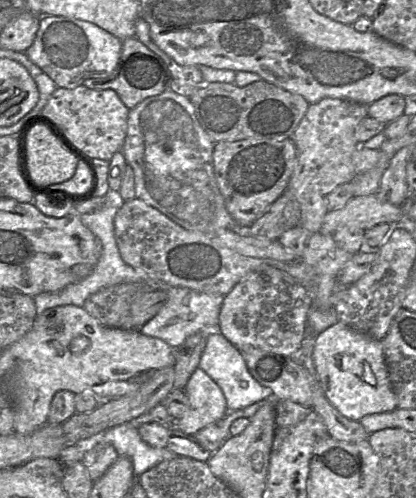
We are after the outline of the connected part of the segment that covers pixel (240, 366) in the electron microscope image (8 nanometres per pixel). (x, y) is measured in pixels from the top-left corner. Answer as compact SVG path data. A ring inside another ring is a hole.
M220 333L208 337L199 368L221 388L227 401L228 411L241 410L257 402L273 399L273 391L253 378L239 349Z

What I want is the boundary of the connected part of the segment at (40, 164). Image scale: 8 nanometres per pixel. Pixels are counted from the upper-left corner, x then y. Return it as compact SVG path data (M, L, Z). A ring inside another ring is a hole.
M36 125L27 138L29 175L36 187L50 189L51 185L68 181L75 174L78 161L64 150L42 125Z

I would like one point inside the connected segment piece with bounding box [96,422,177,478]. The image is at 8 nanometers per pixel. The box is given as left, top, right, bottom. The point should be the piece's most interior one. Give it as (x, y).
(125, 438)

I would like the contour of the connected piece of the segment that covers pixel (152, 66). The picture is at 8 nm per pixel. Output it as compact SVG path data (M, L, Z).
M133 36L122 41L119 63L110 76L87 79L82 85L89 89L115 91L123 104L130 110L144 99L170 90L171 81L171 74L163 60L141 43L136 36Z

